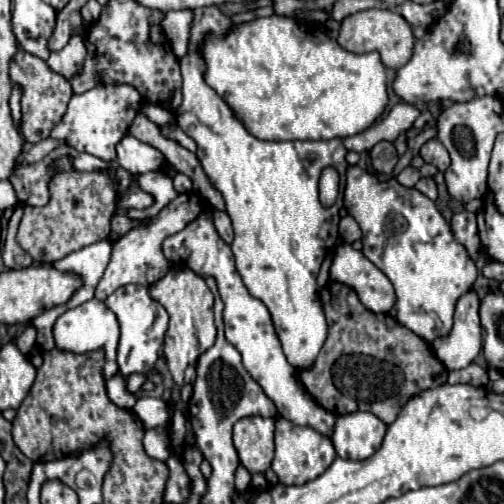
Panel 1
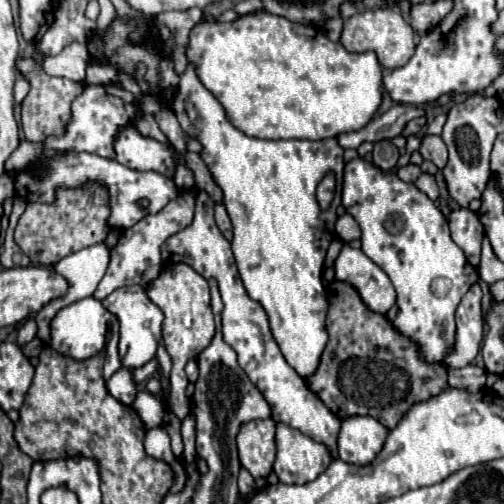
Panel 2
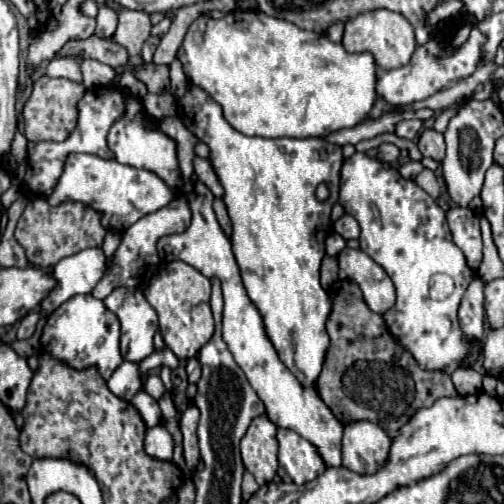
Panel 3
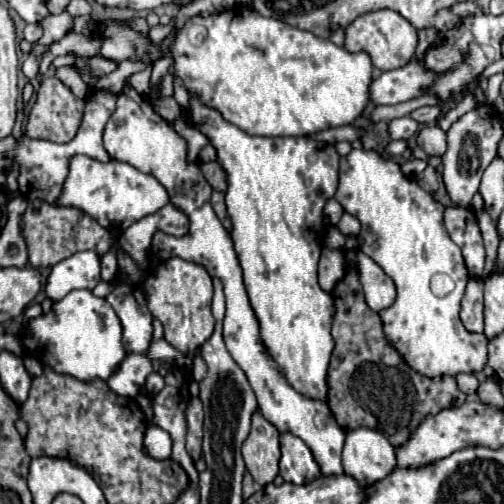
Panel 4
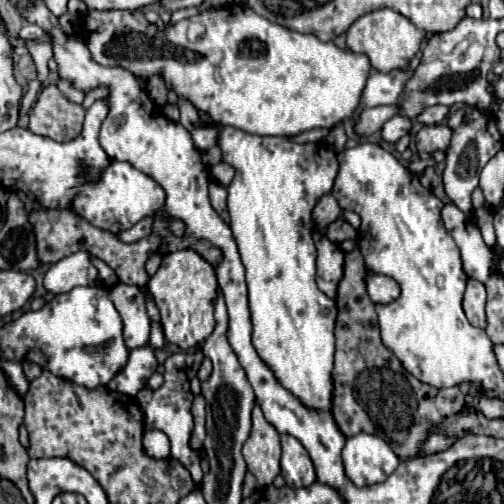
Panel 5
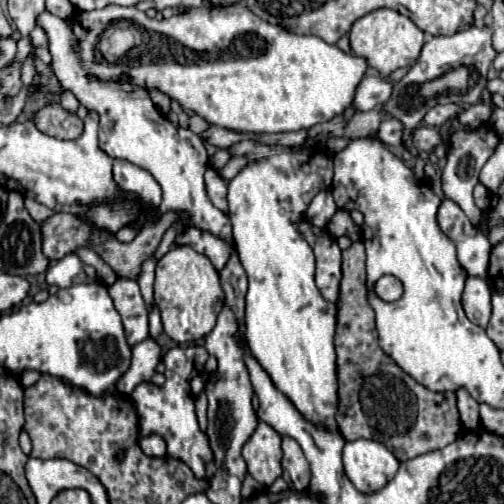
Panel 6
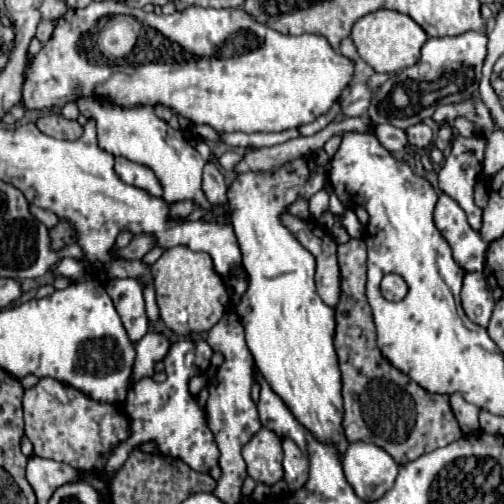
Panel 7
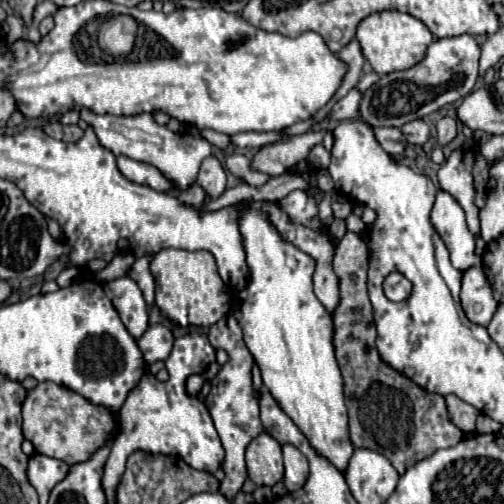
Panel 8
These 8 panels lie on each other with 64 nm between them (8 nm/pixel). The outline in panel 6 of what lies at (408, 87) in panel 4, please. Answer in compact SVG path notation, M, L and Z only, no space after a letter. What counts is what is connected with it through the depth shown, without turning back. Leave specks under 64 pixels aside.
M366 76L366 78L362 78L362 82L356 88L350 108L354 112L374 110L376 104L384 104L390 98L390 92L392 92L390 82L384 82L380 76L376 76L376 78Z

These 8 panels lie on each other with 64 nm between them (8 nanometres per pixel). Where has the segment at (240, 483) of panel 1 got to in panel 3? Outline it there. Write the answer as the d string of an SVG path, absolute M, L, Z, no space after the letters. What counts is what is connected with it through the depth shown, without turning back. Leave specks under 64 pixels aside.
M246 472L246 474L244 474L244 482L242 482L242 498L248 500L248 498L258 490L258 488L260 488L260 486L256 484L254 476L252 476L250 472Z

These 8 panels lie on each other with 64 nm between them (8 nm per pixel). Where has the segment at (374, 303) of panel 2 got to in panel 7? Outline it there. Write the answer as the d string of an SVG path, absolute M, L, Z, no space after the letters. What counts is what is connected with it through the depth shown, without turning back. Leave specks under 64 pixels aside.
M386 274L382 278L382 296L386 300L402 300L408 294L408 284L398 274Z

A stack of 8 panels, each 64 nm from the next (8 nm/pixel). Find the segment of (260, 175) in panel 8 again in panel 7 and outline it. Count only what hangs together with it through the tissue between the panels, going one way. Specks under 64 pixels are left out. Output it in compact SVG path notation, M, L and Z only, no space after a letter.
M226 152L224 156L220 156L220 166L230 172L230 170L234 170L234 166L236 166L240 160L242 160L242 154L238 154L238 152Z

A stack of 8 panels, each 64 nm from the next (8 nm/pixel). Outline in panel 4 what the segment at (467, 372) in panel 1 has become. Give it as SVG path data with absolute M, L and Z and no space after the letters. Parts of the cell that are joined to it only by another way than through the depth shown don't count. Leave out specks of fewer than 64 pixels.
M458 374L456 382L462 392L476 392L478 390L478 378L474 374Z

